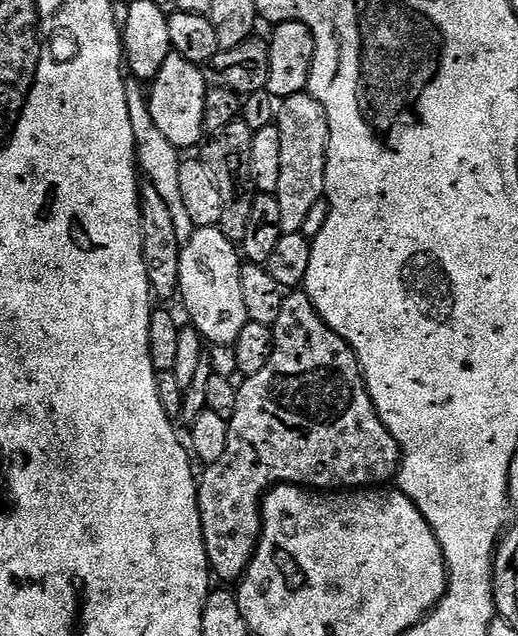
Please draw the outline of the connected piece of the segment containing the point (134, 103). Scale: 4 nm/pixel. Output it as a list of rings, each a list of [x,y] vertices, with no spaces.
[[[125,76],[125,99],[128,102],[129,122],[132,125],[135,153],[138,157],[138,165],[141,174],[145,177],[147,184],[158,191],[171,212],[172,223],[175,224],[177,238],[185,243],[194,233],[196,226],[189,218],[189,212],[184,208],[184,199],[180,194],[180,169],[182,160],[179,150],[168,142],[161,134],[160,129],[152,120],[149,100],[145,93],[143,84],[131,76]]]

